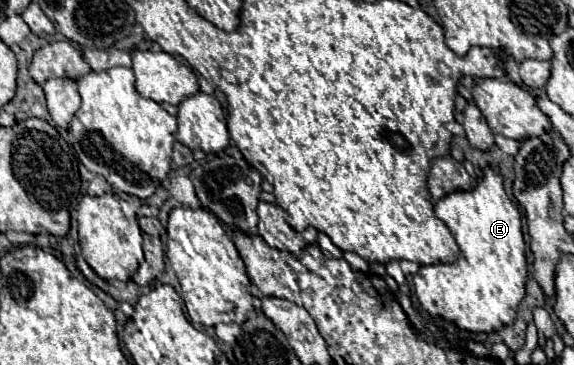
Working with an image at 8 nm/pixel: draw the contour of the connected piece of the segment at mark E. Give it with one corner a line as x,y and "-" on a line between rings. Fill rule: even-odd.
489,164
481,178
477,178
477,186
469,192
453,192
435,202
435,216
445,222
451,230
457,246
459,260
453,264
433,264
421,266
413,276
415,294
419,298
421,308
433,318
443,318
453,322
459,330
467,332
497,332
503,326
513,324
517,316
517,306
525,296
525,280
527,280
527,260
525,260
525,240
521,232
521,214
509,196
503,190
503,178
497,172
497,166

